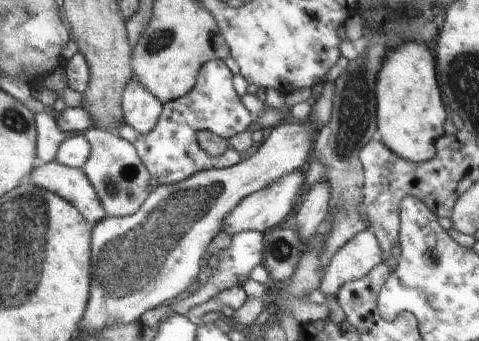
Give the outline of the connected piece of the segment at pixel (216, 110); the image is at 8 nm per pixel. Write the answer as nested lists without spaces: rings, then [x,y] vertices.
[[[222,59],[208,62],[199,74],[196,86],[187,95],[163,103],[163,112],[159,116],[158,126],[146,134],[130,128],[126,122],[115,128],[115,133],[126,138],[138,150],[143,163],[151,176],[158,178],[159,184],[169,185],[182,182],[200,171],[231,167],[240,162],[240,154],[232,146],[218,157],[208,155],[196,139],[198,130],[210,130],[220,138],[228,140],[252,122],[250,112],[242,106],[236,90],[232,88],[232,72],[226,68]]]

